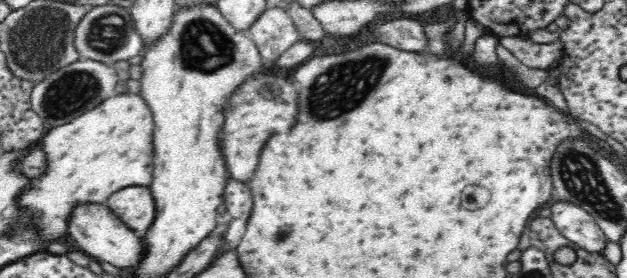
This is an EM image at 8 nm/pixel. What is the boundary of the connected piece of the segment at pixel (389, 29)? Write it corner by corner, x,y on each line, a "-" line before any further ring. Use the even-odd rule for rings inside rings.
393,19
377,26
376,36
381,43
417,53
428,47
428,38
423,27
422,23
414,19

